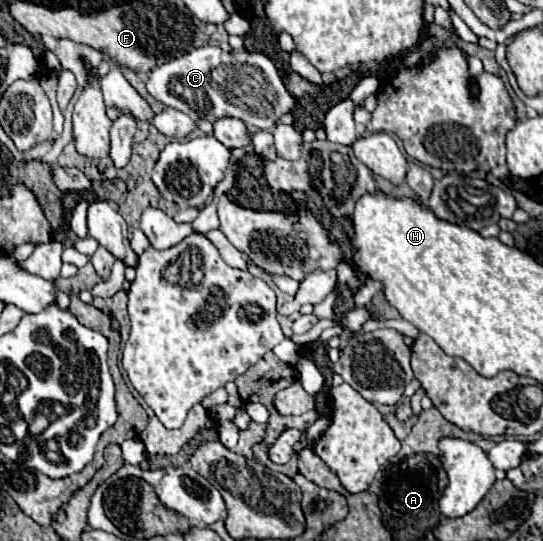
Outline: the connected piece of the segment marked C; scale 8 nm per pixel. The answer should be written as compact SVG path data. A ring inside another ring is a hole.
M214 45L198 47L180 59L168 61L168 63L152 69L144 83L146 83L148 93L154 99L158 99L160 103L174 107L174 109L190 115L192 119L206 119L210 123L220 117L236 117L258 129L272 129L274 123L278 121L278 117L286 111L292 111L292 107L294 107L294 97L286 91L286 87L278 75L278 69L266 55L248 53L248 51L234 55L234 53L222 51L220 47L214 47Z

